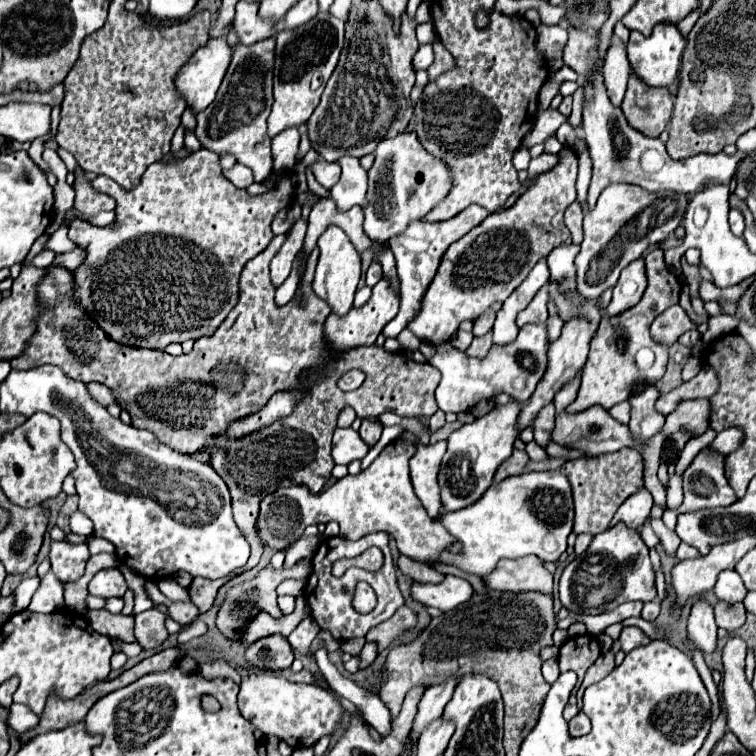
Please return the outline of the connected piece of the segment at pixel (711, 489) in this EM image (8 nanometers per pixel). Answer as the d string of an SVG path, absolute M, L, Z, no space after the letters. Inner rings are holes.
M713 448L699 450L699 454L683 472L683 492L685 500L679 510L671 510L671 516L685 510L733 504L737 498L725 478L725 454L719 454Z

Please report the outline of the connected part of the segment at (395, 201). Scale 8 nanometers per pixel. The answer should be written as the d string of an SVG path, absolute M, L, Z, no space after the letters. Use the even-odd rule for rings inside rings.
M401 132L395 138L381 140L375 150L375 162L369 170L369 190L365 206L365 232L375 244L407 230L409 222L425 218L453 188L451 168L445 160L431 156L419 142L417 132Z

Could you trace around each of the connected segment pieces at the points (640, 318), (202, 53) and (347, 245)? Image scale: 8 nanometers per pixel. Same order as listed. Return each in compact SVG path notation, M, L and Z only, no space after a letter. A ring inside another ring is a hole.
M653 248L645 254L645 264L647 264L647 290L639 304L633 308L617 314L617 316L603 316L599 322L599 328L591 340L591 350L587 364L583 366L581 374L581 388L575 398L567 406L567 412L575 414L581 412L589 406L603 406L611 408L623 400L629 400L631 388L639 384L655 384L657 378L665 374L665 362L667 362L667 348L661 344L655 344L653 338L649 336L649 326L657 314L661 314L665 308L673 306L679 302L681 283L673 272L665 266L665 256L661 248ZM673 290L678 290L675 296ZM636 354L636 358L635 358Z
M209 38L205 46L201 46L185 64L179 68L175 76L175 90L177 94L185 100L187 108L191 108L195 114L205 110L213 100L219 90L219 84L227 72L227 66L231 62L231 48L227 46L225 38Z
M329 226L317 242L321 256L319 256L319 264L315 270L315 280L313 280L313 290L315 294L325 300L333 314L337 316L347 316L347 312L353 308L353 296L357 290L357 282L361 278L361 258L355 252L351 240L347 240L347 234L337 228L337 226Z

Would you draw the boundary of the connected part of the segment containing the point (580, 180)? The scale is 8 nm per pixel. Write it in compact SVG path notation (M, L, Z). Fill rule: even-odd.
M585 144L579 154L579 176L577 176L577 200L581 202L581 206L585 206L589 180L591 180L591 158L589 158L587 144Z

